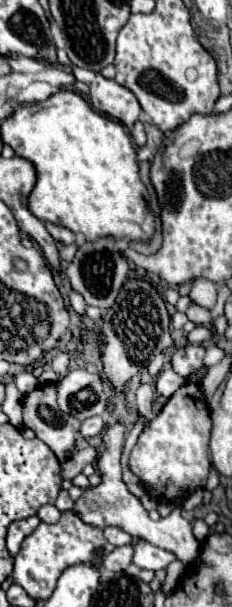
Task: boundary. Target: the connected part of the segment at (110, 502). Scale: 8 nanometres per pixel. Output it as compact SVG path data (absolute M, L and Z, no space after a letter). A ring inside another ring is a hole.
M115 421L107 425L107 431L103 433L103 451L97 457L97 471L101 475L101 483L97 487L89 487L83 491L83 495L75 501L73 513L87 525L95 525L97 529L105 527L119 527L131 537L143 539L155 547L171 551L185 567L195 565L201 567L201 543L195 539L191 531L191 523L181 517L181 507L173 507L173 511L161 519L161 521L151 521L147 515L147 509L141 505L139 497L133 495L127 485L123 483L123 471L121 471L121 455L123 455L123 445L125 445L125 425Z

